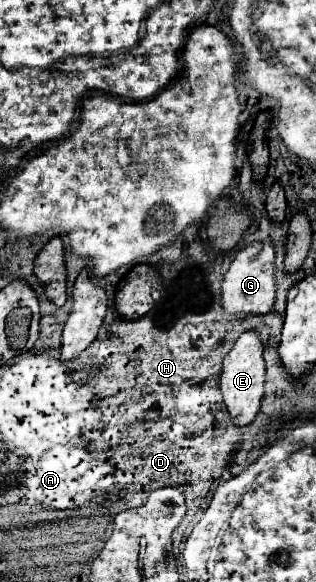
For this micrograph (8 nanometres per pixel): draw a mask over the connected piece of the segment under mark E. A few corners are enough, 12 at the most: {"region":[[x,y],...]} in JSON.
{"region":[[257,330],[223,360],[221,394],[237,426],[253,422],[265,384]]}

